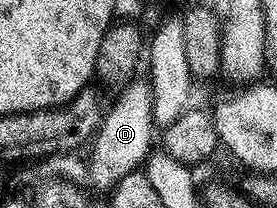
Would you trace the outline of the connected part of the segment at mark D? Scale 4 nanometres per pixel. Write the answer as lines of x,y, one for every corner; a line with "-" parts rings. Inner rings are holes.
145,79
132,81
125,83
130,85
123,86
113,105
111,101
106,108
105,118
91,142
93,158
88,158
87,161
87,177
98,190
105,189
101,191
112,190
123,179
123,175
138,172
146,164
146,158
154,148
153,87

